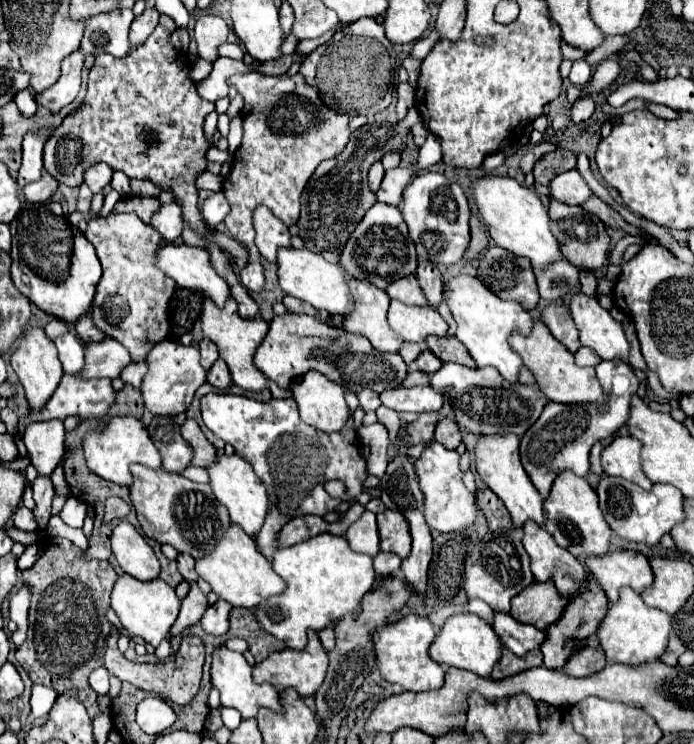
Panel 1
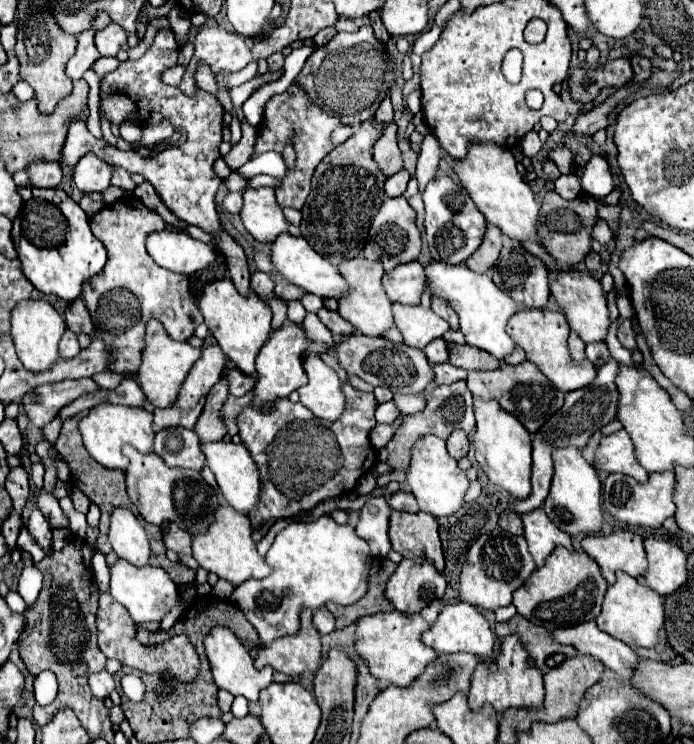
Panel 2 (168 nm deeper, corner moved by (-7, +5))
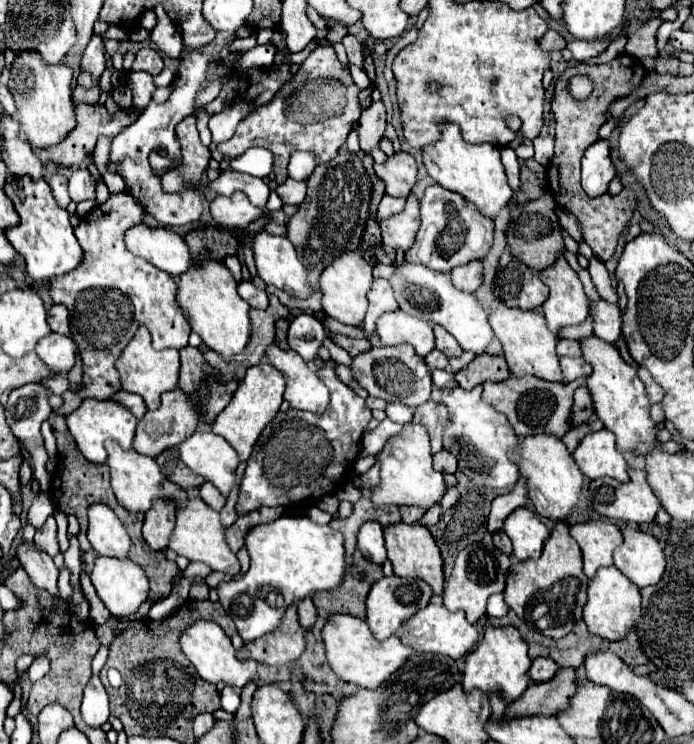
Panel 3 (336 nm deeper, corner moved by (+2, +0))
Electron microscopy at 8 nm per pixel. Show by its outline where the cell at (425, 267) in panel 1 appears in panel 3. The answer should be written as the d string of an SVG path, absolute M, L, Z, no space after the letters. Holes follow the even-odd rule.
M434 325L434 335L436 335L436 349L440 349L446 357L458 357L462 353L460 345L446 329L442 329L442 325Z

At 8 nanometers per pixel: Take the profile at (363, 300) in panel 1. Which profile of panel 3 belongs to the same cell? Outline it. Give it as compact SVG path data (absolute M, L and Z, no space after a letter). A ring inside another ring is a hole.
M344 253L340 257L336 257L320 275L320 291L322 291L322 309L328 317L344 323L344 325L352 325L352 327L360 327L366 315L366 307L368 307L368 299L366 293L370 291L370 285L374 281L372 277L372 269L374 265L370 265L362 253Z

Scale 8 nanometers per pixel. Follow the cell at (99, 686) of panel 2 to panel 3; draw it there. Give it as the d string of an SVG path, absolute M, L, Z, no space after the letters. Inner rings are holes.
M90 677L88 685L84 687L84 699L82 699L82 719L88 725L100 727L110 717L108 709L108 693L98 677Z

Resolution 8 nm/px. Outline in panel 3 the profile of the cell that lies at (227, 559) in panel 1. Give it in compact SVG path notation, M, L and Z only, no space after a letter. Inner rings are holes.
M192 497L184 509L176 511L176 529L170 537L172 551L178 555L184 555L188 561L202 561L206 563L212 571L220 571L226 575L236 575L240 573L240 563L236 559L236 553L228 549L226 543L226 527L220 523L220 515L210 509L202 499Z

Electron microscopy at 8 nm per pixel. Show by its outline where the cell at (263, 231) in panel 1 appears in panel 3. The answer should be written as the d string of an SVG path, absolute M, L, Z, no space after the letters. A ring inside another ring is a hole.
M240 191L234 193L232 197L216 195L216 199L210 203L210 213L218 227L238 229L238 231L246 231L252 221L264 217L264 209L252 205L246 193Z

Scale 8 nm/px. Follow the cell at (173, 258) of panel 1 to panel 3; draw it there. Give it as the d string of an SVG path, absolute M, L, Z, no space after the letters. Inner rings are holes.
M142 223L128 229L124 241L134 255L146 259L172 277L186 273L192 265L190 249L186 249L184 239L170 229L148 227Z

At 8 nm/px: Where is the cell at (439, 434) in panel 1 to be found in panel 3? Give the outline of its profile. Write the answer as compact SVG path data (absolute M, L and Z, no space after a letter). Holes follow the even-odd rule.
M442 449L440 453L434 455L434 469L440 473L454 473L456 471L456 457L448 449Z

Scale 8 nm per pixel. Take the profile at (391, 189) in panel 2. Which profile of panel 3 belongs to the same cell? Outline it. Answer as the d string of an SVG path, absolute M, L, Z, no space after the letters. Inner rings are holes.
M394 153L384 163L374 165L376 175L386 183L386 193L392 197L408 197L416 183L416 161L410 153Z

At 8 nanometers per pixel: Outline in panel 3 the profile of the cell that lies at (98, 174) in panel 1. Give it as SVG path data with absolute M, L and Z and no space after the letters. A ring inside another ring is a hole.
M88 169L72 171L72 175L68 179L68 187L70 187L72 201L76 201L76 203L94 199L94 177L90 175Z

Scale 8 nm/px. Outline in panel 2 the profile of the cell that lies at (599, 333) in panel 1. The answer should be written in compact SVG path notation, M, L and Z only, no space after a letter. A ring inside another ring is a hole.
M561 268L557 278L551 282L551 296L555 298L561 312L565 314L569 328L577 332L583 342L589 344L589 342L605 340L609 328L609 310L607 310L607 300L601 294L601 282L597 278L593 278L589 272Z

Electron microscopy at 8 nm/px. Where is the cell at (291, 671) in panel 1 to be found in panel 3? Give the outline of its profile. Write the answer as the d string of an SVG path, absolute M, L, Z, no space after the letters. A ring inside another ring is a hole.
M290 605L282 619L280 629L244 645L236 653L236 657L240 661L254 659L254 661L270 665L270 667L280 667L280 665L294 663L304 653L304 649L306 649L304 629L298 623L296 605Z

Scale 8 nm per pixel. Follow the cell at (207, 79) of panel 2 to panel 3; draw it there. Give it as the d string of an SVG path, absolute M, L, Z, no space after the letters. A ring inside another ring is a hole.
M320 45L306 57L298 73L274 95L274 99L242 119L234 137L218 143L218 149L230 157L238 157L254 145L270 149L274 153L276 181L284 183L292 151L312 151L320 163L336 157L362 113L358 95L360 89L354 85L348 65L338 61L332 45Z

